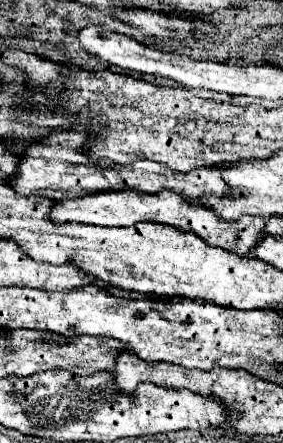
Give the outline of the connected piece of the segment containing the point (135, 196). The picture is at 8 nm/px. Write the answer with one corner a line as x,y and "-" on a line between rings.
123,189
123,191
105,191
105,193
95,193
89,197
57,201
57,203
53,203
49,219
55,225
79,221
79,223
105,225
105,227
131,227
139,221
153,221
153,223
171,225
181,231
195,233
209,245
221,247
227,251
235,251
237,255
249,255
249,251
259,243
261,225
265,225
263,217
243,217
241,221
225,221
225,219
217,217
211,209
193,207
181,195
169,193
167,189
161,193
155,193
155,195
147,195
147,193
141,193
135,189

